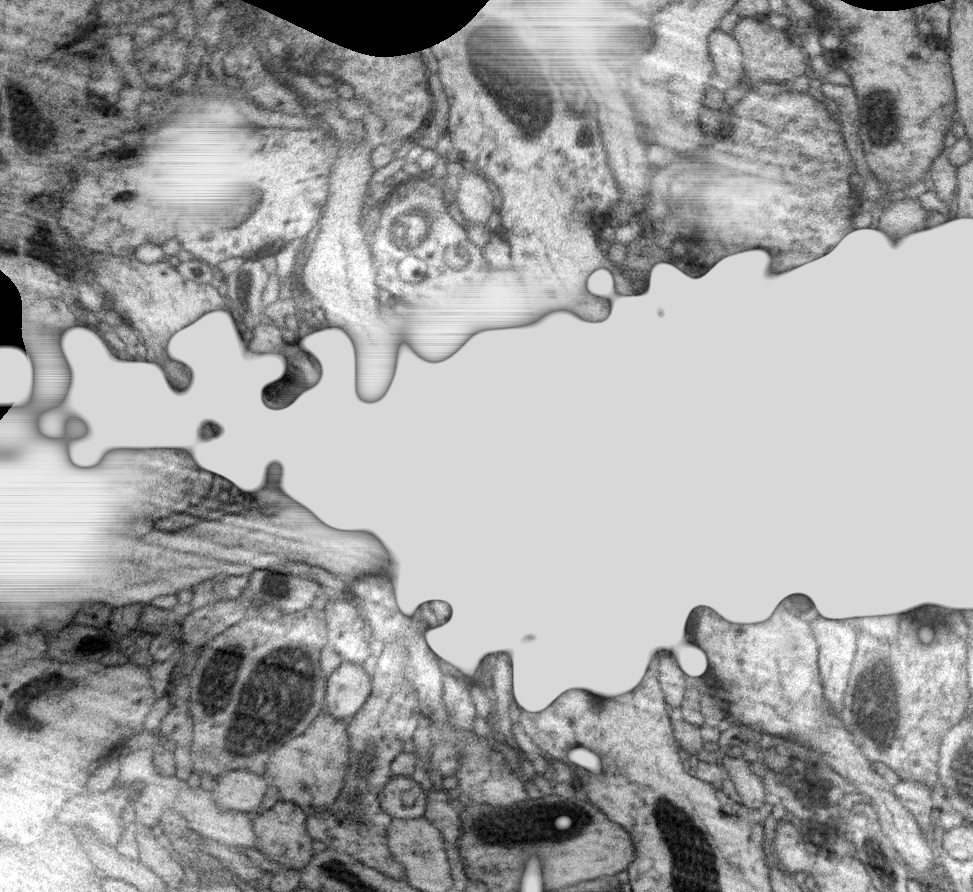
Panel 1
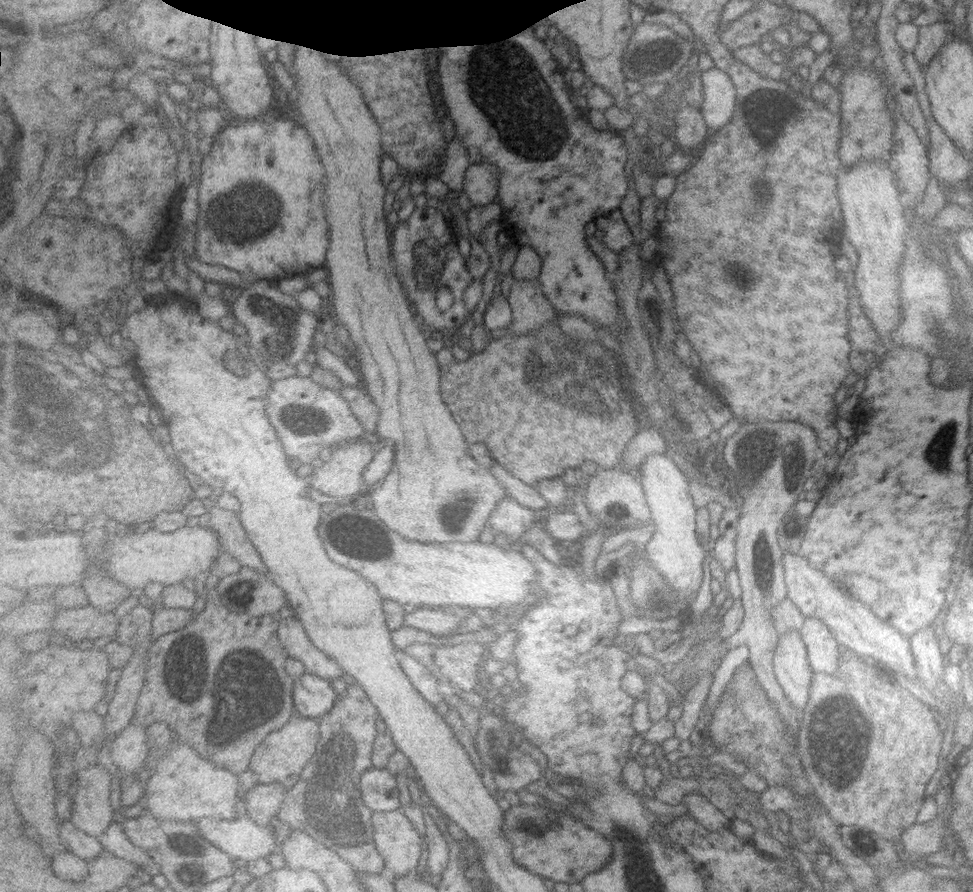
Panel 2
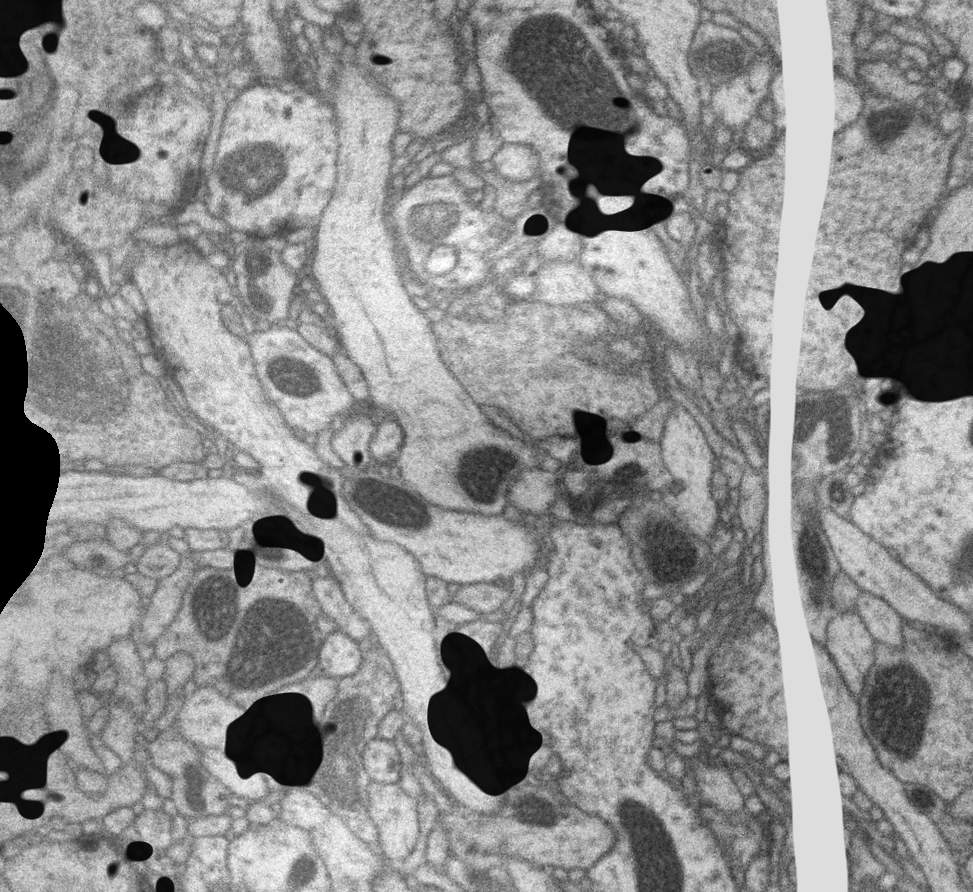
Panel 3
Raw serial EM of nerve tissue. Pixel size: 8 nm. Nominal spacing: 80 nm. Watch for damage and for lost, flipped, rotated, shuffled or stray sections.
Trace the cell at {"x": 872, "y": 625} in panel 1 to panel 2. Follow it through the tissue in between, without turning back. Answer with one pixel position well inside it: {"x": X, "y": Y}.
{"x": 822, "y": 654}

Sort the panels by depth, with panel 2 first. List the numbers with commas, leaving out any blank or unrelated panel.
2, 3, 1

